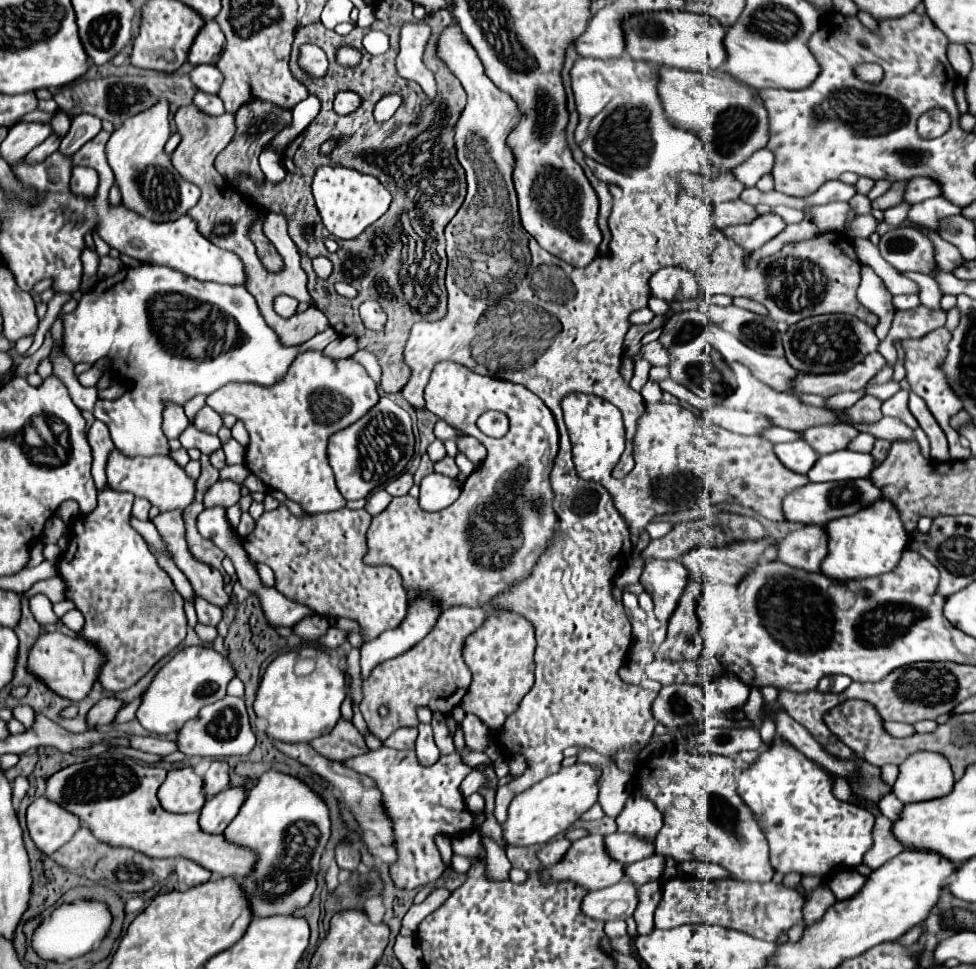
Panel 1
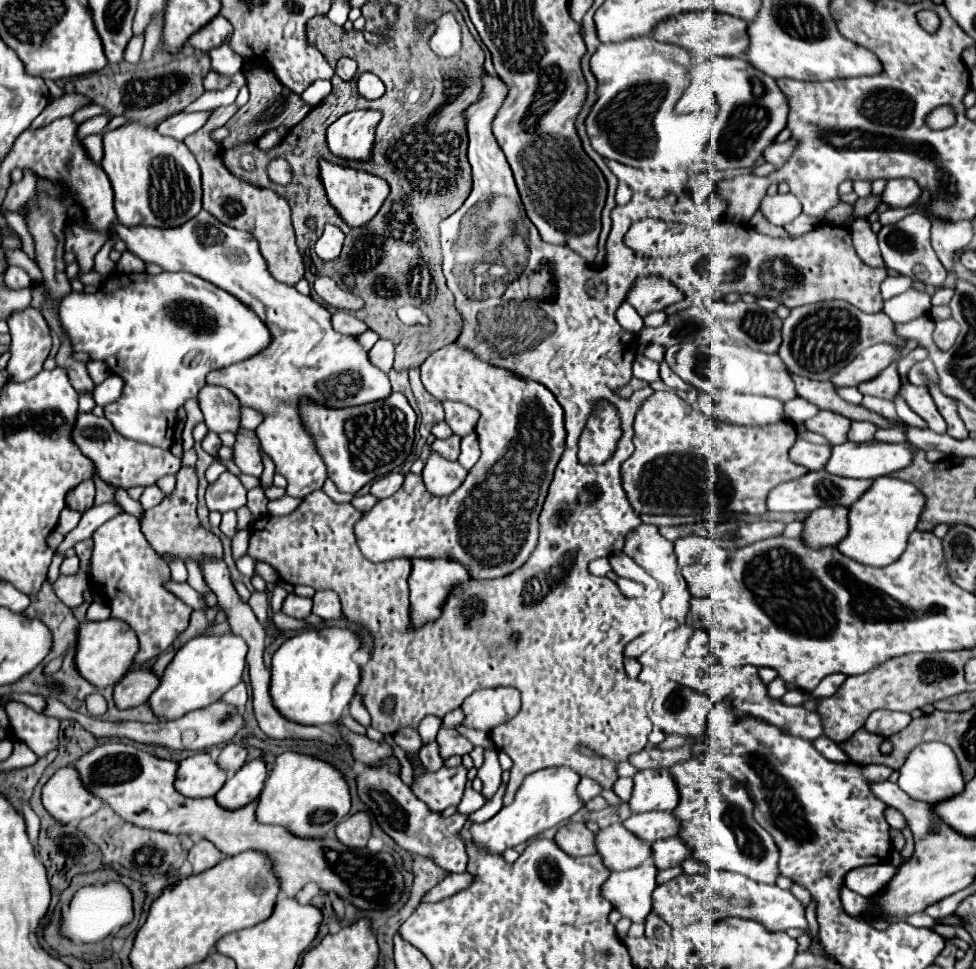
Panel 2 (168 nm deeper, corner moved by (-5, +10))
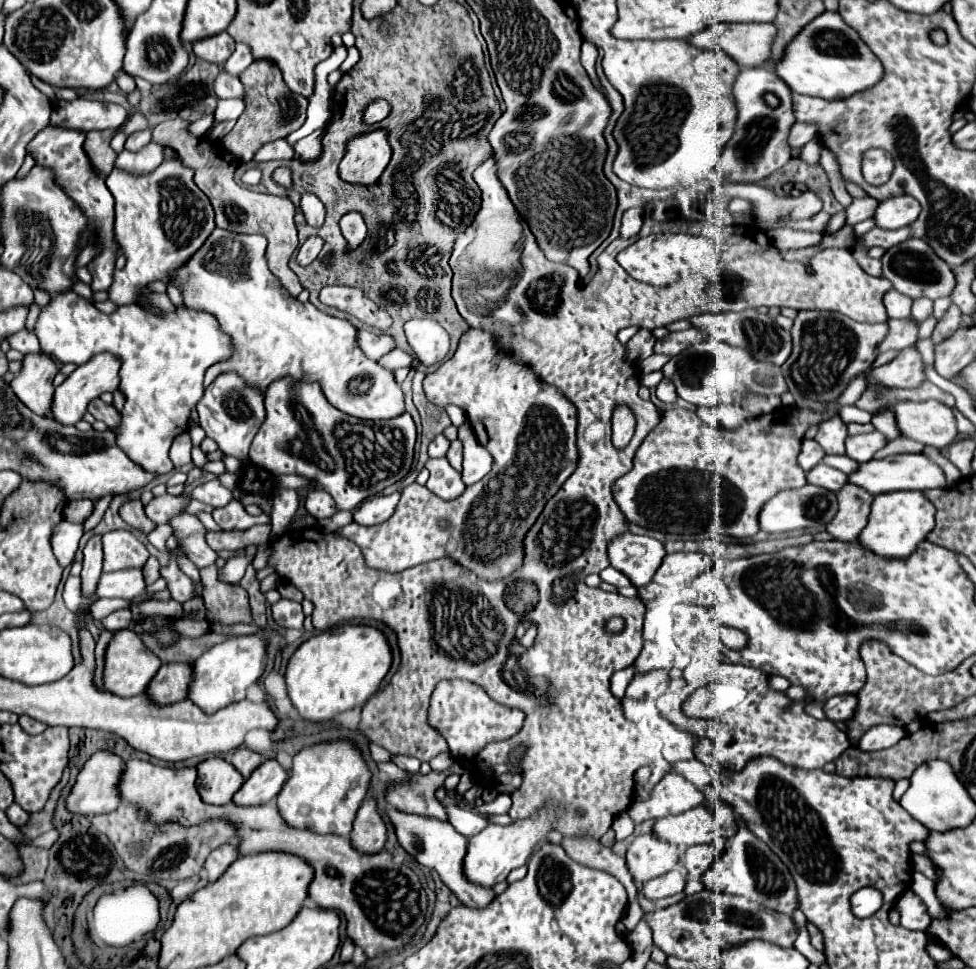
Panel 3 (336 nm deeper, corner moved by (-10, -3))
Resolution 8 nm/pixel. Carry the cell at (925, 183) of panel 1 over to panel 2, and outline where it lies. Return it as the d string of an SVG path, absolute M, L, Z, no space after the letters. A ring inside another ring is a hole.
M910 178L890 180L882 192L882 202L890 208L906 208L920 196L920 186Z

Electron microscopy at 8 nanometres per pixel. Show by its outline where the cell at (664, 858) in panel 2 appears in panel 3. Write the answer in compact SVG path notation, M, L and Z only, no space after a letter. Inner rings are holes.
M719 837L707 845L697 845L697 847L689 847L685 849L685 853L681 855L681 865L687 871L687 877L699 879L701 873L715 861L715 857L723 851L725 847L725 839Z

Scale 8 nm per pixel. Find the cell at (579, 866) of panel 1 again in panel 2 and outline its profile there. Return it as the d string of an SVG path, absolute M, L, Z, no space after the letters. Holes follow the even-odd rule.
M612 824L600 830L596 836L596 848L612 872L636 868L652 858L652 846L622 824Z

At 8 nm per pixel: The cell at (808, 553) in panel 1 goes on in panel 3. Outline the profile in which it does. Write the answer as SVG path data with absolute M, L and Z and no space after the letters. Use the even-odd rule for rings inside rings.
M845 485L837 493L837 499L839 499L839 513L827 525L827 533L835 541L853 543L857 541L861 529L867 525L873 495L855 485Z

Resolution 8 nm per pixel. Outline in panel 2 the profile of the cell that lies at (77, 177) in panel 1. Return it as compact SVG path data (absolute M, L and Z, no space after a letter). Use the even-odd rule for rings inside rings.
M96 116L96 118L86 120L86 122L80 124L80 128L78 128L78 138L84 140L84 138L90 136L90 134L104 134L108 122L110 122L110 116Z

